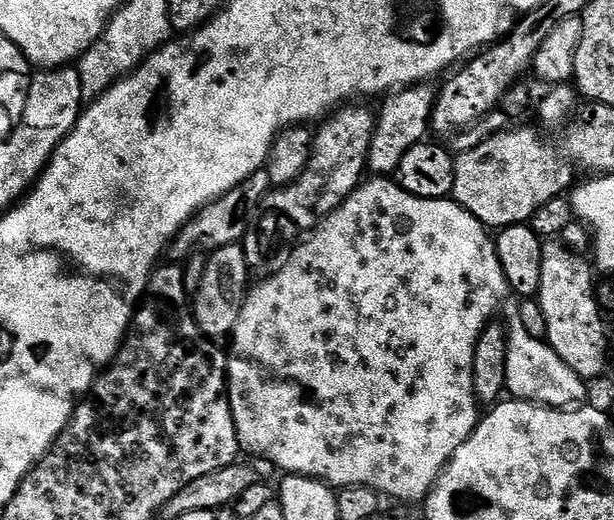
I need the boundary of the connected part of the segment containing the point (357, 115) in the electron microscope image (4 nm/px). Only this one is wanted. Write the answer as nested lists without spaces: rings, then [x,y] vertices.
[[[350,107],[339,108],[333,115],[330,115],[335,115],[335,117],[327,116],[324,119],[327,120],[319,127],[318,131],[317,129],[315,130],[312,137],[312,153],[314,159],[318,162],[318,169],[326,169],[326,185],[330,185],[330,189],[326,189],[325,195],[320,196],[319,199],[317,212],[322,215],[331,213],[336,207],[340,207],[342,200],[344,200],[350,192],[358,188],[364,177],[362,172],[366,173],[368,169],[367,157],[374,135],[375,114],[373,112],[370,114],[366,109],[346,108]]]

